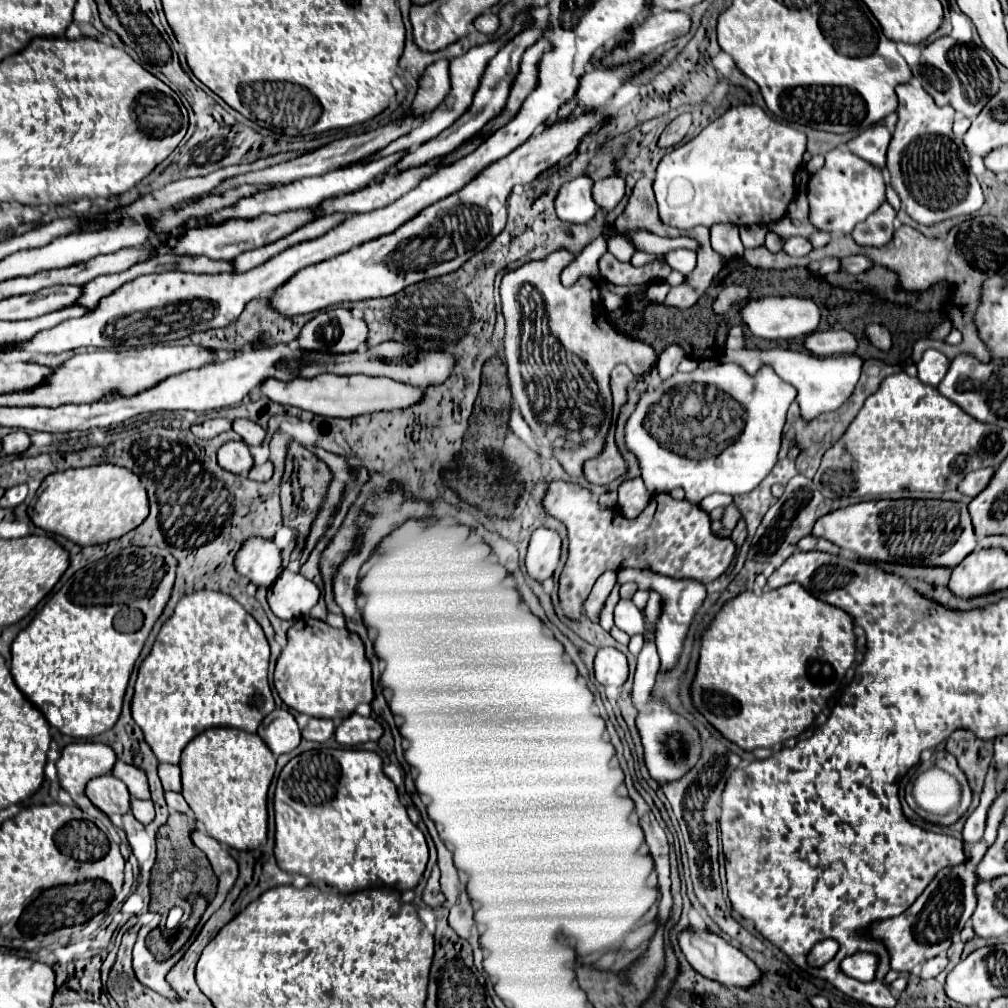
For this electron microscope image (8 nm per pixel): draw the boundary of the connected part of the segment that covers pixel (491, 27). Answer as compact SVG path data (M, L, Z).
M484 13L484 15L480 15L476 21L474 21L474 27L480 31L480 33L484 33L484 35L494 35L496 31L498 31L498 27L500 27L500 19L498 19L498 15L490 15L490 13Z

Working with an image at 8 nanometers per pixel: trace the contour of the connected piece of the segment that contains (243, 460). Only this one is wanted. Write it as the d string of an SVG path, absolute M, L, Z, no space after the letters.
M228 441L218 449L218 465L230 473L246 475L254 461L244 441Z

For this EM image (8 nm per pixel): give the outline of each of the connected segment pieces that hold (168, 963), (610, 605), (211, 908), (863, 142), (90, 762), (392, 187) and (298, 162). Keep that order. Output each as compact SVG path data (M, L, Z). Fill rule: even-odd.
M138 935L138 941L134 945L134 971L136 971L136 977L148 989L154 989L156 993L160 993L164 997L174 997L174 991L170 989L170 985L166 983L164 977L174 967L174 963L182 957L182 953L184 953L184 949L176 951L170 959L156 961L156 957L146 947L146 935Z
M617 582L600 612L599 624L604 630L608 632L610 632L610 630L615 626L613 620L613 611L620 599L619 589L620 583Z
M202 829L192 831L192 841L196 843L198 849L202 849L208 855L208 859L210 859L210 863L214 867L214 873L218 875L216 897L214 897L212 903L208 903L208 909L204 913L204 921L206 921L224 903L228 893L234 887L239 875L238 863L218 841L208 837Z
M876 123L872 127L868 127L864 133L860 133L858 137L850 139L846 145L848 149L862 157L864 161L872 163L874 167L878 169L884 169L886 165L886 149L888 149L888 143L890 143L890 133L884 125Z
M70 743L62 749L60 759L56 761L60 787L70 793L74 803L84 811L94 809L90 799L84 795L84 787L90 779L106 775L116 763L116 753L104 743Z
M436 159L426 163L426 165L422 165L422 167L416 167L414 171L404 171L398 177L388 175L388 181L372 185L372 189L368 187L368 189L356 191L354 195L352 193L350 195L340 195L340 199L332 197L332 199L324 201L324 205L320 207L320 217L336 213L336 211L364 213L364 211L386 207L386 205L394 203L400 195L404 195L410 189L414 189L420 183L420 179L424 179L426 175L432 175L434 165L436 165Z
M404 119L404 121L398 121L398 123L392 123L392 125L384 125L376 131L370 131L370 133L362 133L362 135L352 135L352 137L344 137L340 141L334 141L326 147L320 147L316 149L314 153L308 153L308 155L302 155L298 159L292 159L292 161L286 161L286 163L280 163L280 165L274 165L274 167L268 167L264 171L256 171L256 173L246 173L246 175L240 175L240 177L234 177L234 179L228 179L224 181L224 185L220 185L218 189L214 189L212 193L224 193L228 189L234 189L238 185L244 185L244 183L292 183L292 181L300 181L304 177L314 177L314 175L324 175L332 169L340 169L344 165L352 165L372 153L376 153L378 149L386 147L390 141L394 141L396 137L408 133L412 127L416 125L414 119Z

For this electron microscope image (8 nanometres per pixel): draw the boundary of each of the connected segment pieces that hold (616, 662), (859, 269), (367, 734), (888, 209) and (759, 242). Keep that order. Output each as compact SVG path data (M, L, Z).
M604 647L594 659L594 675L602 685L620 687L628 679L628 661L618 649Z
M852 255L852 257L842 259L842 271L852 273L852 275L864 273L870 267L872 267L872 261L868 261L868 257L864 257L864 255Z
M352 713L346 717L338 729L336 729L336 741L344 747L352 747L366 741L378 741L382 735L382 727L372 717L362 717L358 713Z
M884 201L884 205L880 205L880 209L872 213L872 217L868 217L868 221L856 225L852 237L858 245L886 245L894 235L894 219L896 211L888 201Z
M766 225L740 226L739 235L745 248L755 248L764 245L764 237L768 233Z

